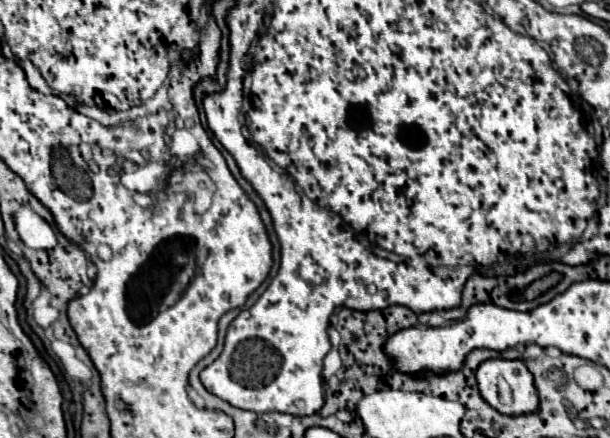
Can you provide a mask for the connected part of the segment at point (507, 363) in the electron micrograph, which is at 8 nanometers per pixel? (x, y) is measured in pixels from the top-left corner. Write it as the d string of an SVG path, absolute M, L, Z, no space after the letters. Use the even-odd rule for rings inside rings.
M486 360L484 364L480 364L476 380L482 398L500 414L522 416L538 410L538 392L534 386L534 378L522 360ZM500 380L510 386L514 398L512 404L500 402Z

